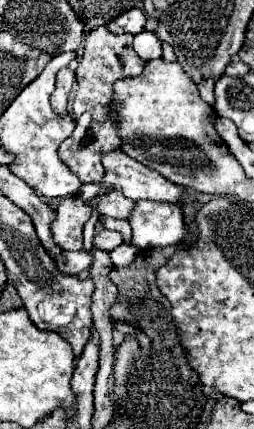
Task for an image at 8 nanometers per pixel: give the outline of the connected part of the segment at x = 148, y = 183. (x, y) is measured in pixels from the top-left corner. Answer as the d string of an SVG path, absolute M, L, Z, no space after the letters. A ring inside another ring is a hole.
M110 152L106 156L102 156L102 164L106 168L106 176L100 184L84 184L78 192L80 200L92 200L100 194L104 194L104 190L108 186L114 186L116 190L124 192L126 198L138 202L138 200L156 200L156 202L172 202L172 204L180 204L180 200L184 198L184 188L178 184L172 184L168 178L160 176L156 170L150 170L148 166L140 164L138 160L126 156L124 152Z

